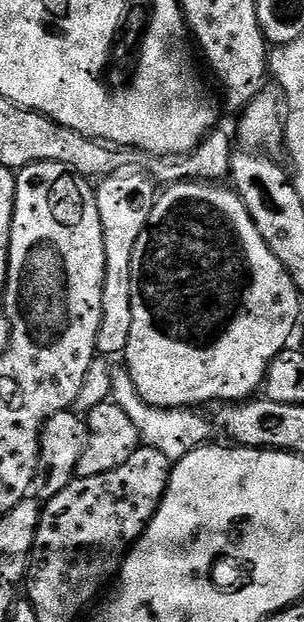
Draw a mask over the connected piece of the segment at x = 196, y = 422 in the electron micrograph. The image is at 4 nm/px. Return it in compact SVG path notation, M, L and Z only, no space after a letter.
M124 366L115 367L113 374L113 390L111 399L122 407L122 409L136 422L139 428L139 437L147 447L160 450L171 463L178 463L183 460L192 450L203 447L213 436L214 428L211 421L206 417L194 413L190 408L158 408L151 404L146 404L136 390L135 383L132 382L130 372Z

